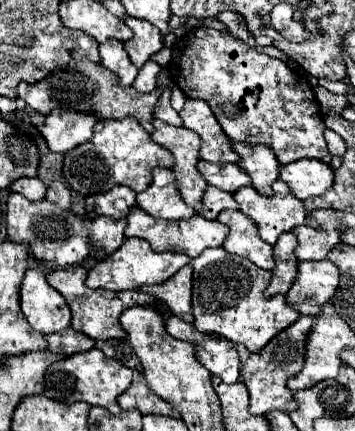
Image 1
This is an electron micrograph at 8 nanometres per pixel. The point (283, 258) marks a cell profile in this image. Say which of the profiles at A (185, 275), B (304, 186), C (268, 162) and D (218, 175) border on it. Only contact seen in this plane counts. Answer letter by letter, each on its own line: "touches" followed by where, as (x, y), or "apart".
A: apart
B: apart
C: apart
D: apart

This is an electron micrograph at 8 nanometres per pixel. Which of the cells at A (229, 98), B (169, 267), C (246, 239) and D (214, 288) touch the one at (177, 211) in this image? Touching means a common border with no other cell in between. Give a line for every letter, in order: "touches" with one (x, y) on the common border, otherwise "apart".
A: apart
B: apart
C: apart
D: apart

